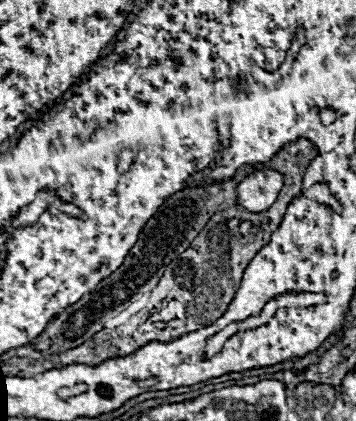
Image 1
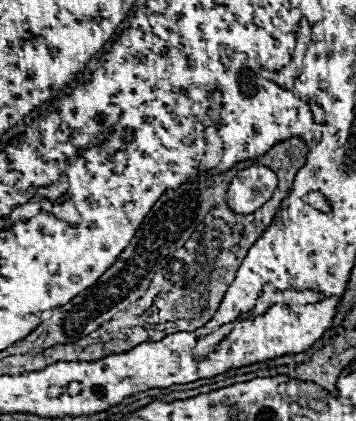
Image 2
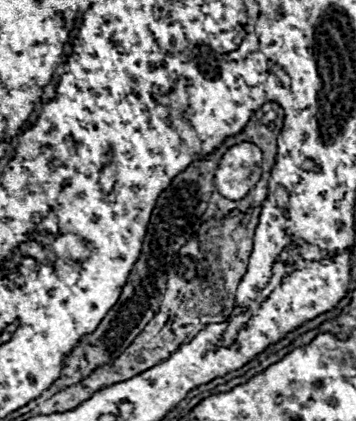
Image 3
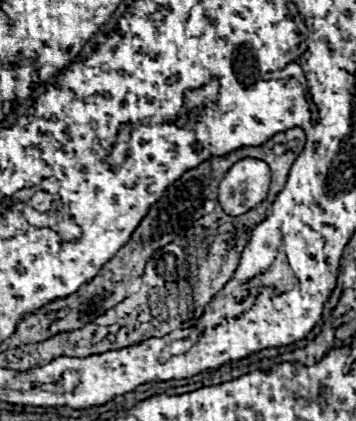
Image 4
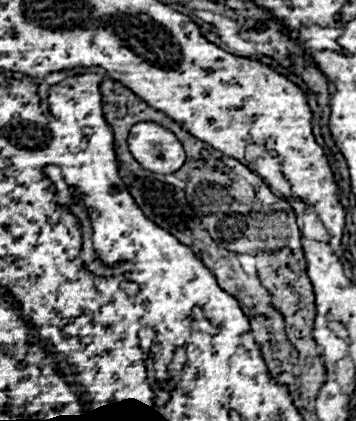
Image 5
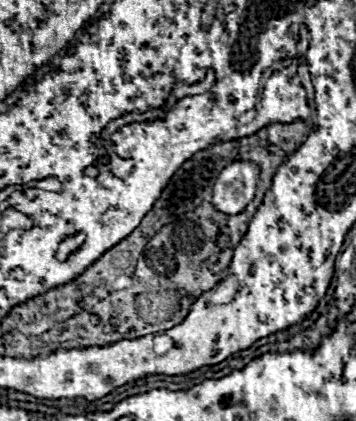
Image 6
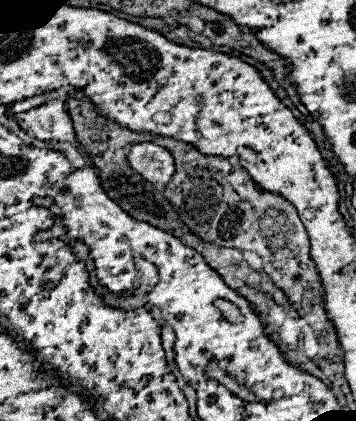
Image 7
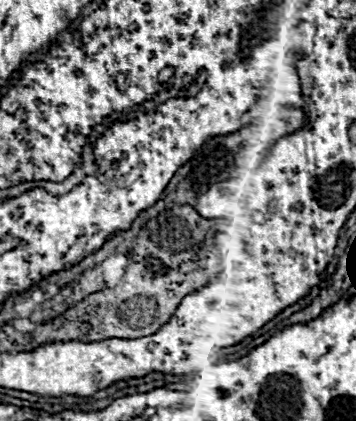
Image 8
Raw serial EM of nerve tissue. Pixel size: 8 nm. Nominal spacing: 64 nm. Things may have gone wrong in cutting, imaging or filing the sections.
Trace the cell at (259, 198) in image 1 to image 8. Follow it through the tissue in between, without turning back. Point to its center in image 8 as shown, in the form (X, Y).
(225, 200)

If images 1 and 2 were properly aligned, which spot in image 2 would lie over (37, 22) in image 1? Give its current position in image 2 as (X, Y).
(42, 20)

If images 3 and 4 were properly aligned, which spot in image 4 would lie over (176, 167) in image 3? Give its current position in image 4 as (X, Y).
(188, 168)

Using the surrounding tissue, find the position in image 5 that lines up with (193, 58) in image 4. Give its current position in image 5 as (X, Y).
(27, 187)

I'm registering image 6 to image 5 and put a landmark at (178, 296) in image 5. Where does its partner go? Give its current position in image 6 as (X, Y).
(93, 215)

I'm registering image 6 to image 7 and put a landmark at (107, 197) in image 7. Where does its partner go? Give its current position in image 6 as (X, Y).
(201, 142)

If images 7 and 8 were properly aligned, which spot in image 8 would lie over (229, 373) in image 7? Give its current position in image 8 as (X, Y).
(9, 245)

